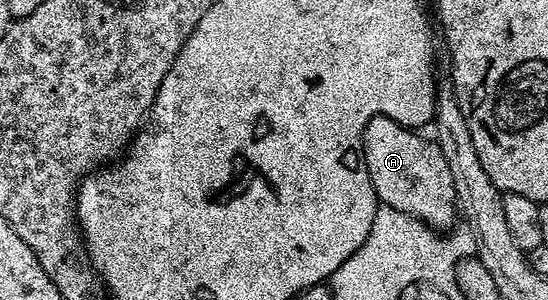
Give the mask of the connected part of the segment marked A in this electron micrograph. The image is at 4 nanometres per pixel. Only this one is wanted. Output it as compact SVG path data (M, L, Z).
M376 115L371 117L365 130L365 164L367 173L371 177L371 185L378 200L384 206L399 209L399 213L407 213L411 217L421 219L434 229L449 229L454 226L453 218L456 220L459 215L455 181L451 181L451 168L443 158L443 149L439 149L439 145L432 138L424 139L421 133L404 127L402 123L397 123L391 117Z

